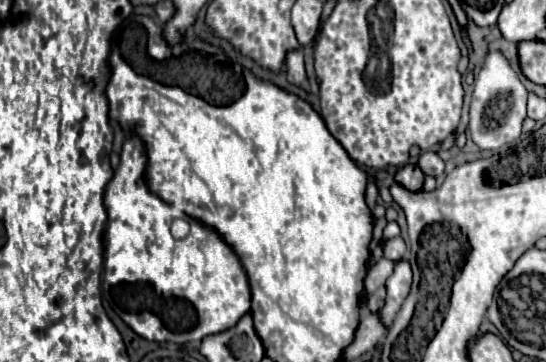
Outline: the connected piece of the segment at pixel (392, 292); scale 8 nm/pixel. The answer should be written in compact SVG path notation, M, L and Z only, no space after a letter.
M400 261L392 273L392 277L386 281L388 287L388 297L386 297L386 305L380 311L382 315L382 323L386 327L392 325L392 319L396 317L402 301L406 299L406 295L410 293L410 283L412 283L412 269L408 265L408 261Z

